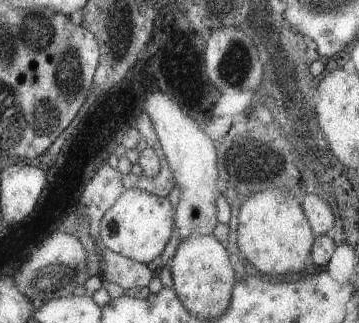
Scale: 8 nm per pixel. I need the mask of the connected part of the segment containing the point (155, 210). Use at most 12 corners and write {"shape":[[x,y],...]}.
{"shape":[[125,189],[101,220],[108,250],[147,265],[170,241],[166,197]]}

